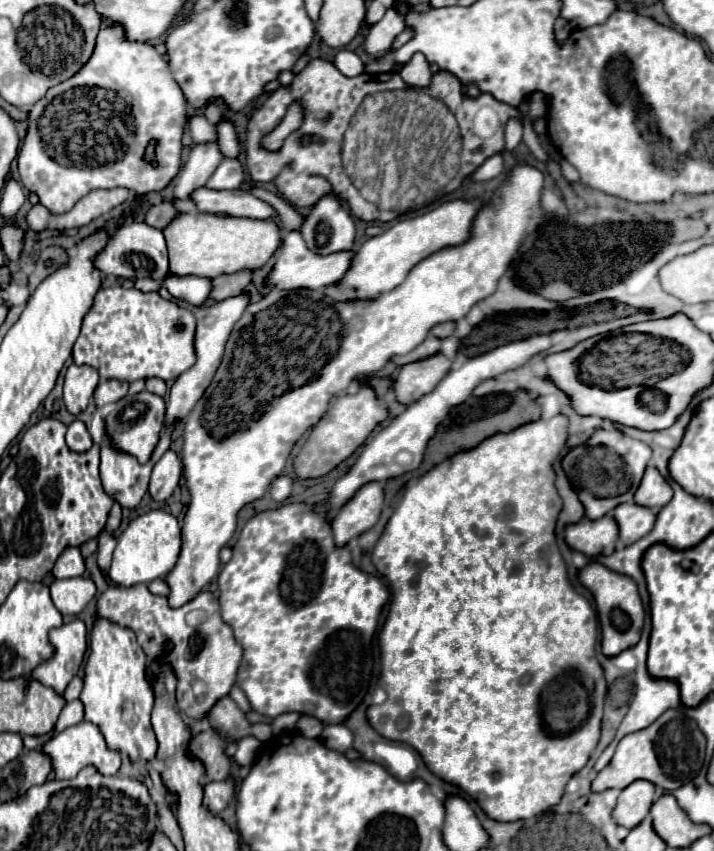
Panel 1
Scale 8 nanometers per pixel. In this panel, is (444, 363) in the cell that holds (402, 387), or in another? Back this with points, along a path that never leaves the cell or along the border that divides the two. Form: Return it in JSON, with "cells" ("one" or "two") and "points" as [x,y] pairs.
{"cells":"one","points":[[423,381]]}

